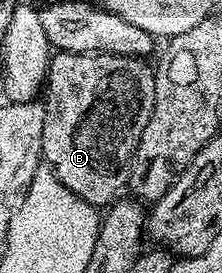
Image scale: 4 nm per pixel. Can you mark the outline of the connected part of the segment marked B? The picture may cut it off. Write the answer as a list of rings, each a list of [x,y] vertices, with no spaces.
[[[62,52],[53,55],[48,65],[46,96],[44,104],[44,125],[40,139],[42,160],[79,200],[93,206],[108,206],[113,203],[116,191],[122,188],[122,180],[116,175],[120,167],[131,161],[146,122],[154,110],[153,65],[139,56],[119,56],[113,52]]]

